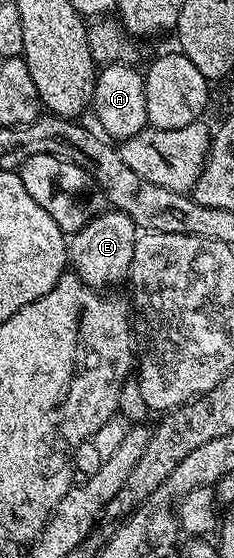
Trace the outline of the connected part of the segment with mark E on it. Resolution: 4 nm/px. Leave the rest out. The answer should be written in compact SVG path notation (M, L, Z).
M102 212L90 220L78 234L68 239L68 261L77 277L94 288L113 286L116 282L124 283L129 277L129 265L138 233L131 216L120 212Z

